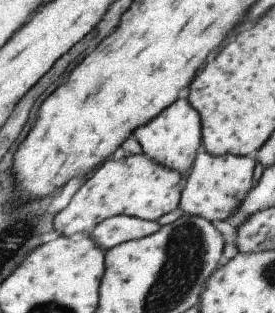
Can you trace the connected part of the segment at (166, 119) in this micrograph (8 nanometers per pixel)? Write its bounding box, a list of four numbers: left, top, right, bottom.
[132,98,201,176]

